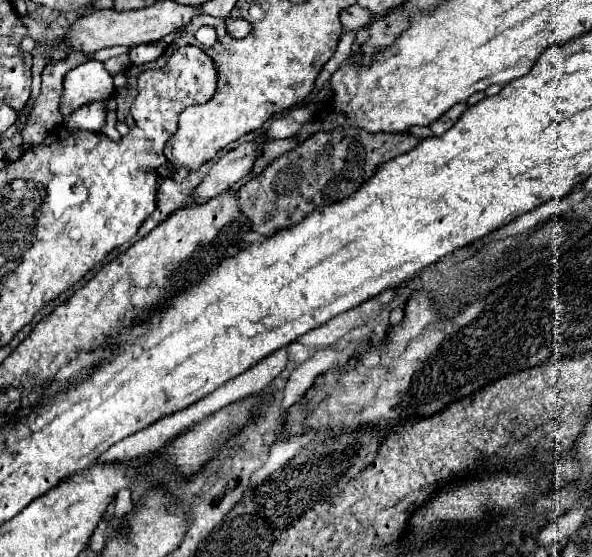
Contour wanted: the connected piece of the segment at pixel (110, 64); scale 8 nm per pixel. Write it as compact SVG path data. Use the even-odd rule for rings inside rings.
M120 54L120 56L114 56L114 58L106 60L104 64L106 64L106 70L108 70L108 72L114 76L114 74L124 72L124 70L130 66L130 58L128 58L126 54Z

